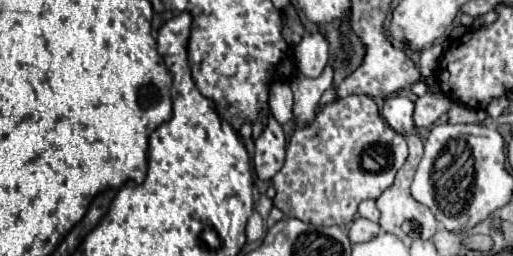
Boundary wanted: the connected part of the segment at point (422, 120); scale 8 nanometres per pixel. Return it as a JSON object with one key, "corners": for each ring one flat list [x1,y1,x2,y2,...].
{"corners":[[435,84,425,96,421,96,415,102,415,126,423,128,423,126,433,126,443,114,447,114,451,110,451,100,443,94,443,90,439,88,439,84]]}

